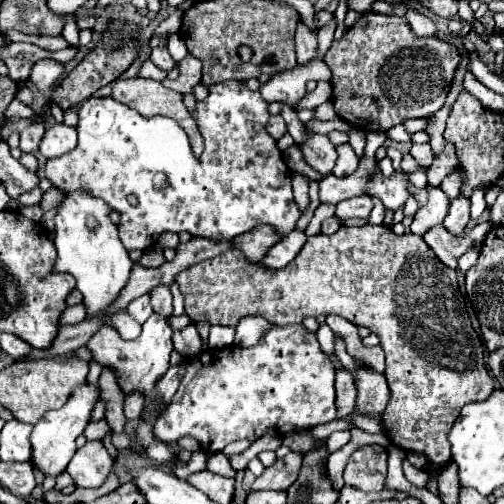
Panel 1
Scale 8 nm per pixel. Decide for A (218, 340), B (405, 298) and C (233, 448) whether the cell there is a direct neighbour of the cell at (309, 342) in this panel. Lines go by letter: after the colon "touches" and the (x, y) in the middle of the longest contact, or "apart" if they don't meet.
A: touches (219, 349)
B: touches (286, 325)
C: touches (235, 441)

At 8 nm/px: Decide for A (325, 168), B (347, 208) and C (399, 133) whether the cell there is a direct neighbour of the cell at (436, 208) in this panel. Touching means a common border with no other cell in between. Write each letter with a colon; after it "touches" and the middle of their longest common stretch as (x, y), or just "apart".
A: apart
B: apart
C: apart

